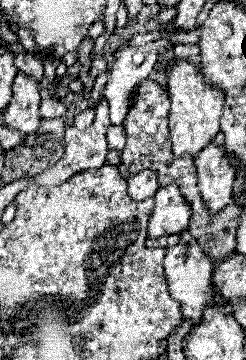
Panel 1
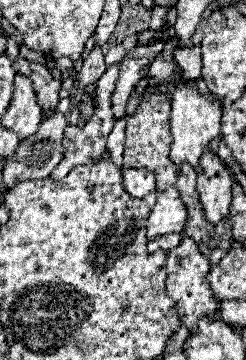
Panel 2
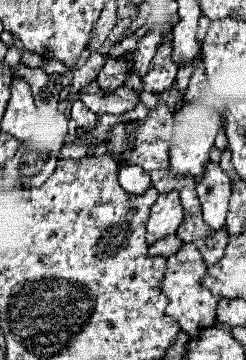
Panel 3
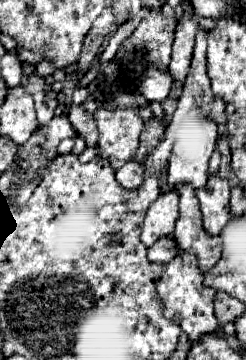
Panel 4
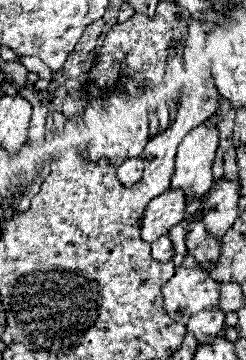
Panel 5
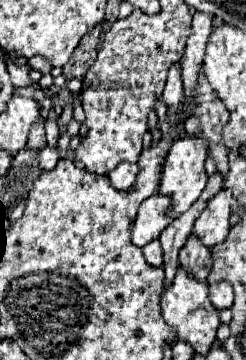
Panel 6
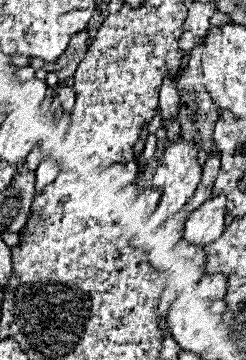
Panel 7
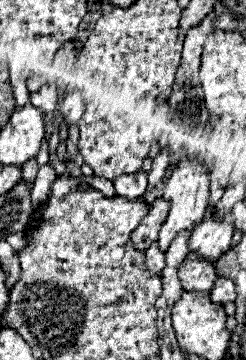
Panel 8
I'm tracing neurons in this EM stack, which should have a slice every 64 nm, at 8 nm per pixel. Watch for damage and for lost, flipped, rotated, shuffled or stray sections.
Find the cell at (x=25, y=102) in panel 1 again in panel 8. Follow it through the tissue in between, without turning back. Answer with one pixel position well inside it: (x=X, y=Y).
(x=22, y=138)

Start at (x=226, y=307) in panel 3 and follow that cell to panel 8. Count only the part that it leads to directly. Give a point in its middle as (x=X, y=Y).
(x=224, y=291)

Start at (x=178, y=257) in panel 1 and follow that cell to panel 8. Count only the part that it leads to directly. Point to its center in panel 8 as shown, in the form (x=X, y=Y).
(x=200, y=324)

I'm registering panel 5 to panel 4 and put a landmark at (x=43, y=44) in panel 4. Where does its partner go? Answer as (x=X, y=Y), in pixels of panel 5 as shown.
(x=38, y=47)

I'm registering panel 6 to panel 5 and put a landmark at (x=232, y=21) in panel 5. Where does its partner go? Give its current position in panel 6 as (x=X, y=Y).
(x=236, y=15)

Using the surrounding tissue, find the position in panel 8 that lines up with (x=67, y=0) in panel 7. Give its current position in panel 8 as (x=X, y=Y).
(x=63, y=3)

